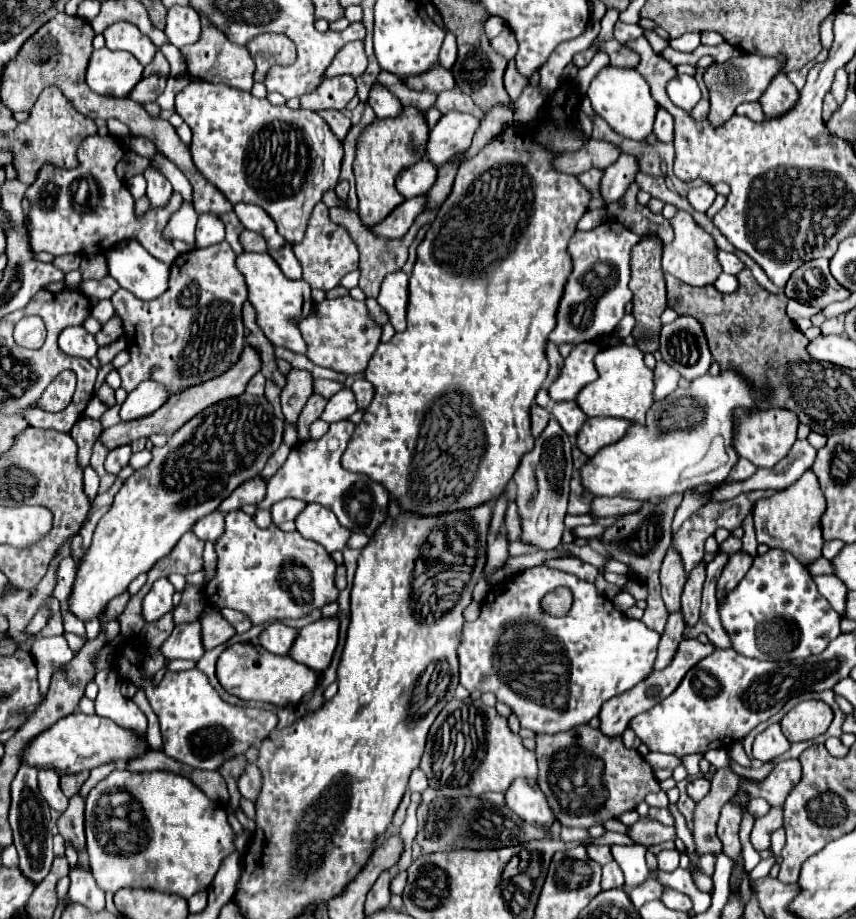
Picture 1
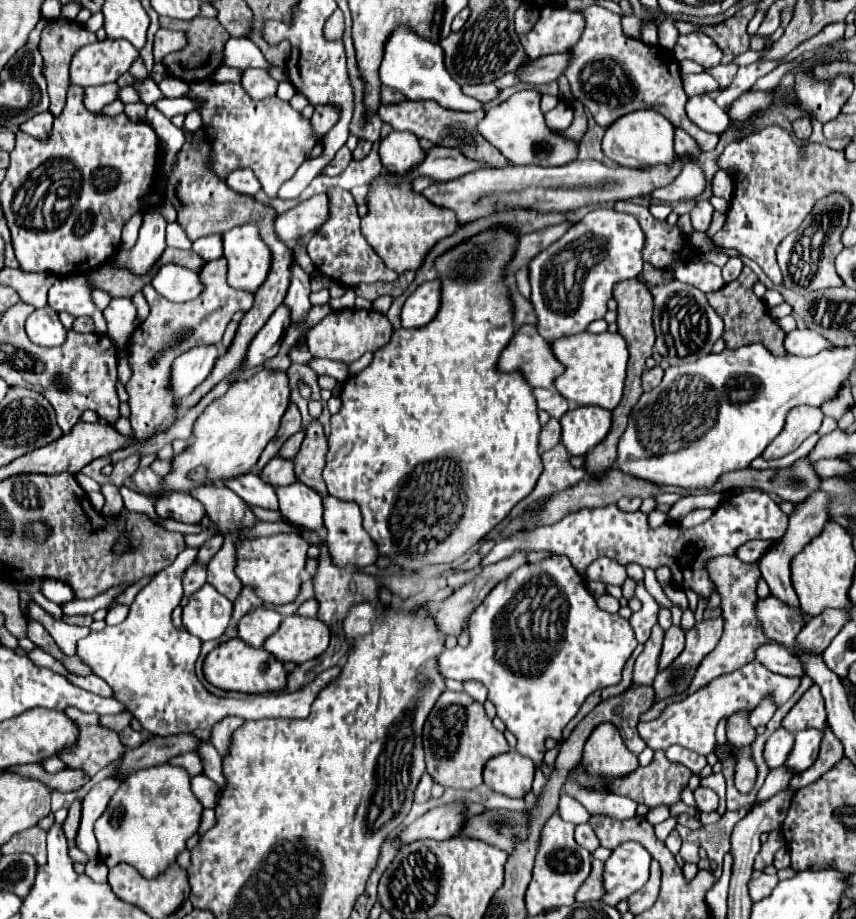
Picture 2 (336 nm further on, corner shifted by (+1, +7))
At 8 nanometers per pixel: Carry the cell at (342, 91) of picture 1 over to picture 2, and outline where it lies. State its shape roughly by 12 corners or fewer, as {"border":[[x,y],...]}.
{"border":[[317,105],[311,121],[323,137],[339,121],[339,107]]}

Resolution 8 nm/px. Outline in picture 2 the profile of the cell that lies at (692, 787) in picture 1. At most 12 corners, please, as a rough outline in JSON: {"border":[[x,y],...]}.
{"border":[[699,785],[693,791],[701,811],[715,811],[719,797],[713,789]]}

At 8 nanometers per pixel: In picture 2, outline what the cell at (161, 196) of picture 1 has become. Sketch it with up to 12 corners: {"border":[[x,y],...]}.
{"border":[[147,211],[137,245],[115,267],[143,275],[165,251],[163,215]]}

